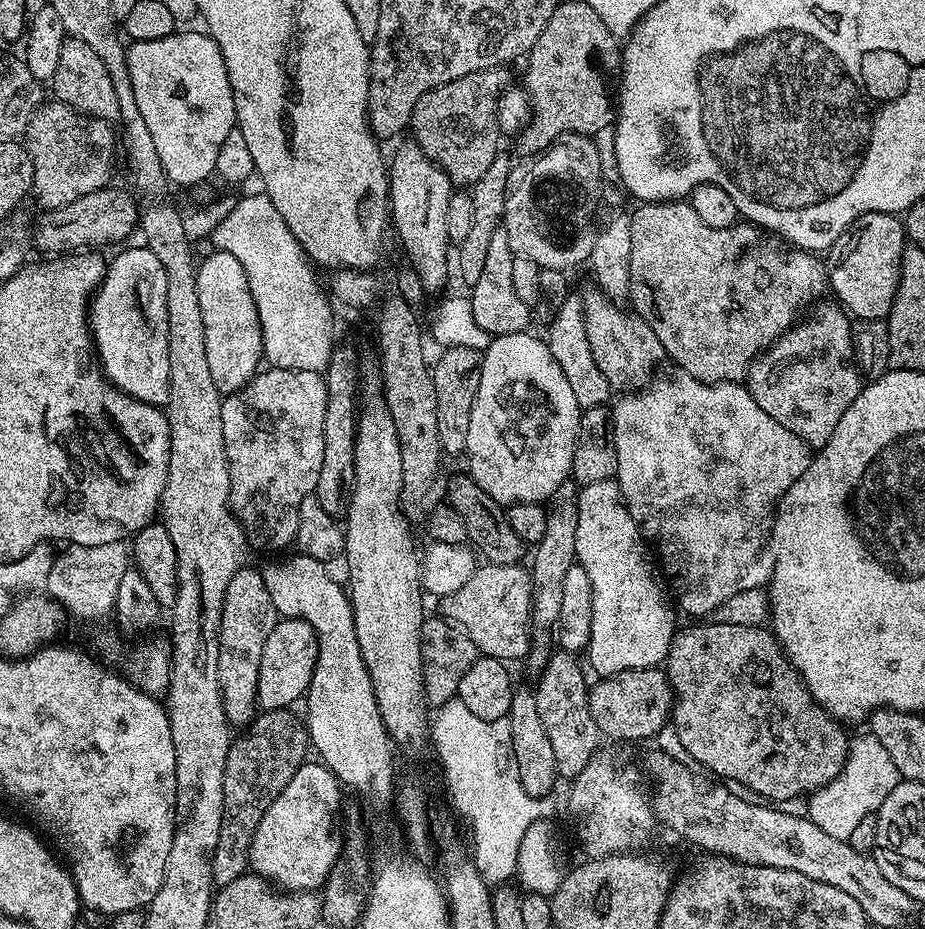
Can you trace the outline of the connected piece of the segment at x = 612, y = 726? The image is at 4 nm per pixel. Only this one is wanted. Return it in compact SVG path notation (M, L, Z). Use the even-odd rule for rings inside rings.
M663 667L631 668L595 681L588 689L590 714L601 737L612 740L648 740L666 728L672 714L672 684Z

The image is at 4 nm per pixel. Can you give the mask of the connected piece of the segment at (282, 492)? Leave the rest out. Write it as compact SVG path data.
M274 367L264 371L257 371L246 387L227 393L222 406L222 434L230 470L228 502L253 549L284 548L296 539L300 504L315 493L318 474L322 471L322 422L326 422L328 397L321 373Z

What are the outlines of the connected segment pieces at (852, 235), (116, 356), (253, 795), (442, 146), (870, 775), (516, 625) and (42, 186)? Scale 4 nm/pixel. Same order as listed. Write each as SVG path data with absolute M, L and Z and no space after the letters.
M867 212L832 243L826 253L827 287L845 312L856 320L884 320L900 281L900 263L906 247L904 221L890 212Z
M148 247L128 248L110 260L104 280L90 301L90 327L98 363L110 383L136 400L157 406L167 405L170 354L166 318L166 270Z
M286 708L264 710L257 715L245 736L237 735L228 748L224 771L224 809L222 830L218 830L218 846L212 859L212 883L223 886L249 871L248 855L254 834L266 810L282 794L286 782L305 763L310 741L305 721Z
M501 66L466 74L466 78L454 78L454 82L446 82L422 94L414 106L411 139L450 177L453 185L476 184L501 151L502 133L496 111L498 98L509 83L508 71Z
M870 734L851 737L848 745L848 757L842 766L842 770L826 786L822 786L817 792L807 797L808 819L818 826L818 830L826 830L830 838L851 841L852 835L860 828L864 819L879 812L882 802L894 790L896 784L901 783L900 771L894 766L890 754Z
M519 563L477 567L466 586L443 597L443 615L468 633L481 656L493 656L505 662L523 661L532 643L532 573Z
M52 98L41 103L22 137L22 143L27 148L34 166L32 192L37 202L41 204L39 206L41 209L66 206L66 202L75 202L78 198L86 198L86 194L94 194L100 188L109 187L112 159L115 158L116 152L118 156L118 132L112 127L109 121L99 120L97 116L89 116L78 111L77 108L62 103L61 100Z

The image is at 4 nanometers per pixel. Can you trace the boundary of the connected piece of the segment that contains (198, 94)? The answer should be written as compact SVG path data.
M203 31L182 32L158 38L154 42L131 41L126 51L134 98L138 98L138 110L142 110L142 118L154 138L154 146L158 149L158 158L164 167L165 177L171 183L173 180L176 184L198 184L216 171L218 150L222 150L226 134L237 127L236 107L222 50L218 50L212 37Z

